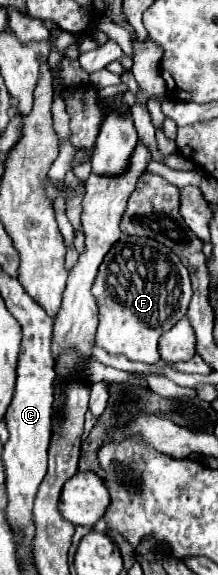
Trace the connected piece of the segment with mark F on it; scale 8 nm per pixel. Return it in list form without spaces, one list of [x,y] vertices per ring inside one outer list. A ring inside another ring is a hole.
[[[122,234],[122,238],[104,256],[92,286],[92,294],[100,310],[96,344],[110,354],[124,354],[128,360],[154,364],[160,360],[158,338],[164,330],[170,330],[180,318],[186,316],[192,286],[188,270],[172,248],[152,238]],[[154,260],[172,260],[168,262],[172,278],[168,276],[166,280],[158,282],[158,268],[152,266]]]

